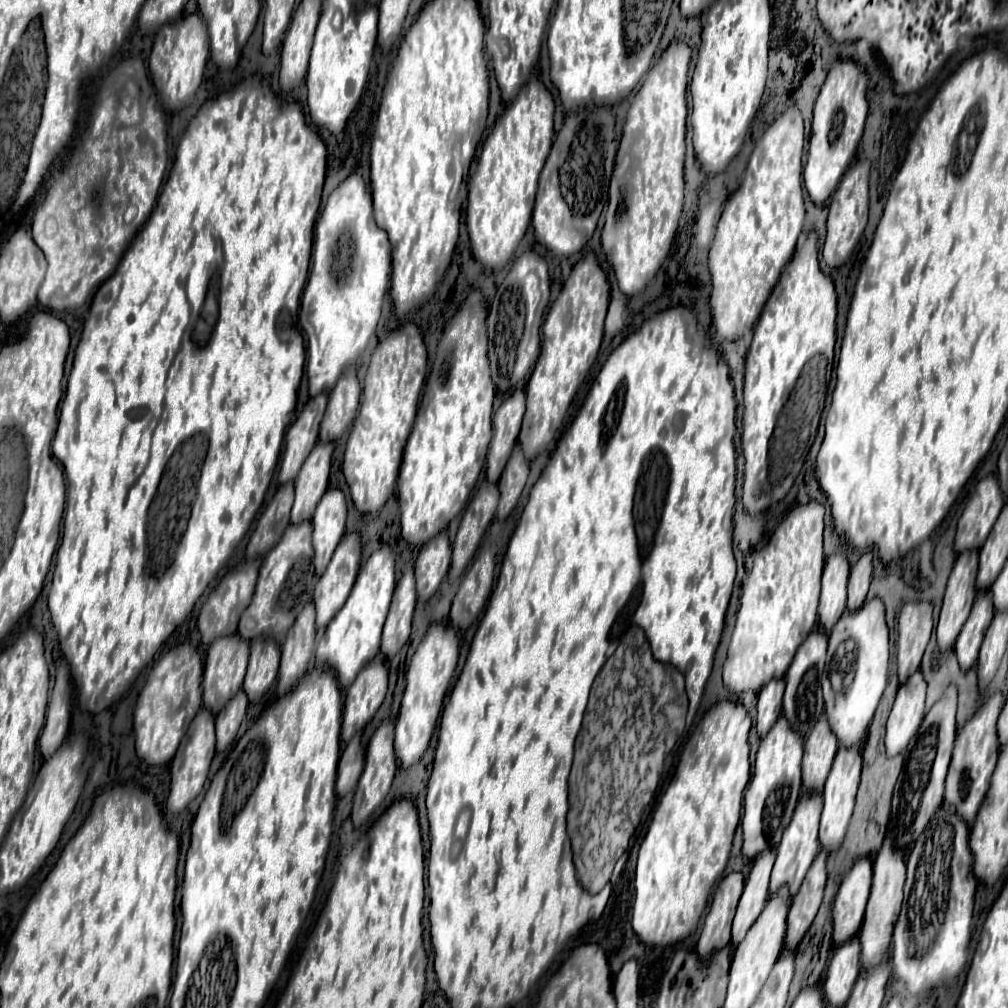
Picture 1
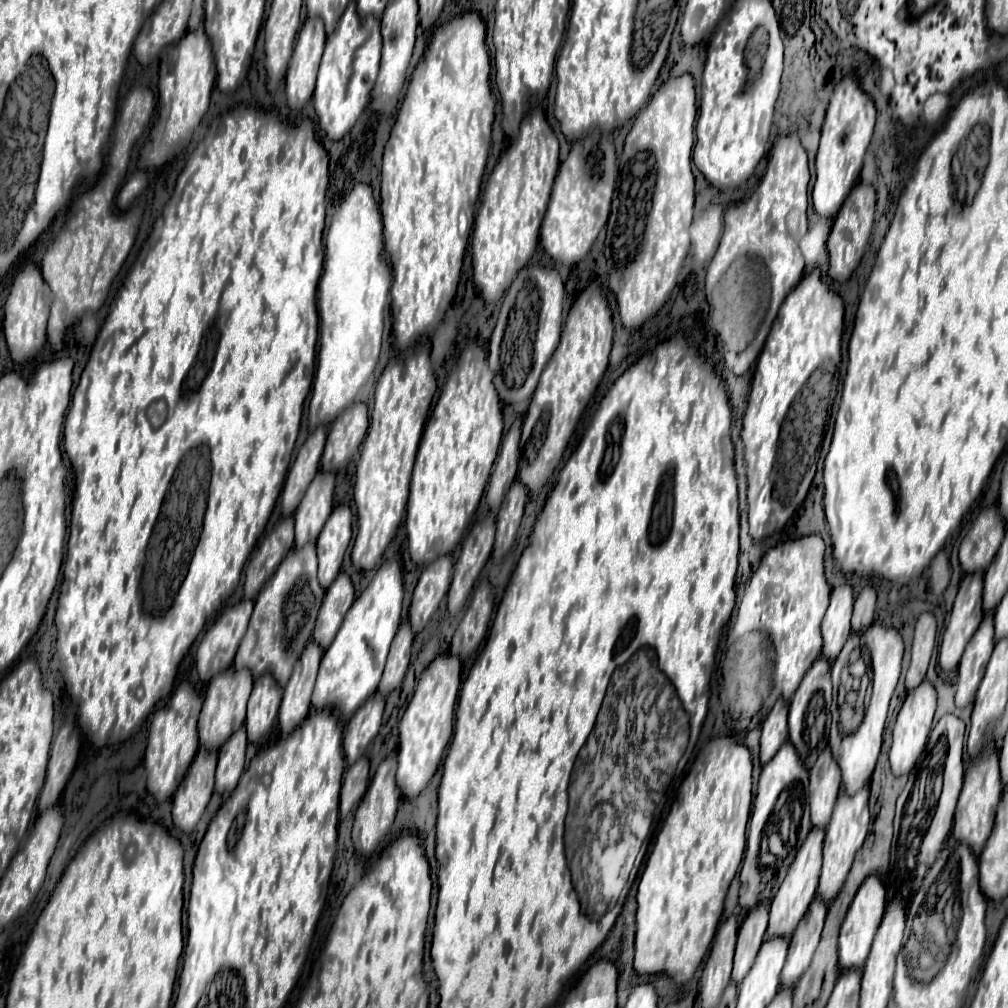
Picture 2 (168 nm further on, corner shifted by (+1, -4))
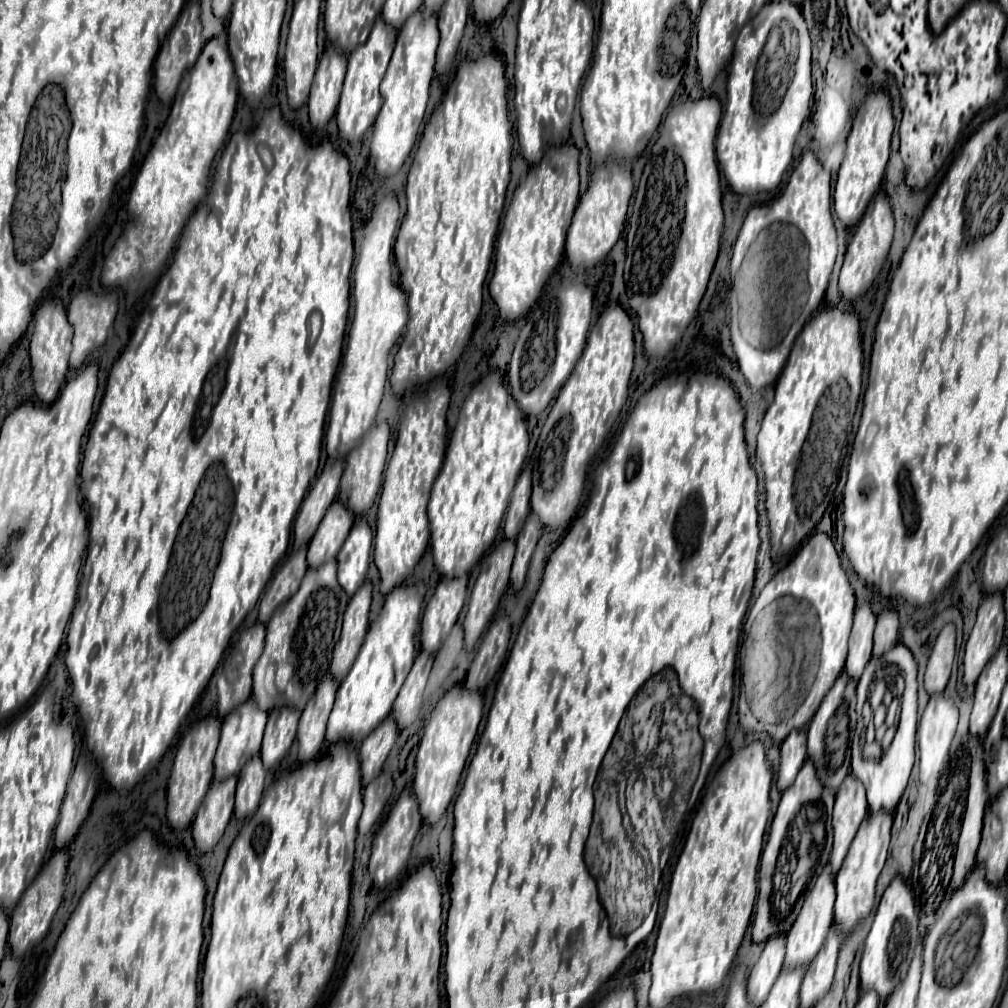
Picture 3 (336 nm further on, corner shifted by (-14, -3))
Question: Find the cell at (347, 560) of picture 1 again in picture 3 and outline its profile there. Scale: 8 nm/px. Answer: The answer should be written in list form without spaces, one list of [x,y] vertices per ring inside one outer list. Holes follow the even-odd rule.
[[[365,581],[351,597],[345,609],[341,639],[333,649],[331,675],[335,677],[337,683],[343,679],[343,673],[347,673],[347,669],[351,667],[351,661],[355,661],[355,653],[359,653],[359,645],[363,643],[369,625],[369,605],[371,605],[371,581]]]

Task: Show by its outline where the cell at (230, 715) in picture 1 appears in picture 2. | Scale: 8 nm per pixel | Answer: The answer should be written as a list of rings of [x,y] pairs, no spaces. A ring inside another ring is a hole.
[[[242,726],[220,748],[218,770],[216,770],[216,792],[230,796],[232,790],[236,788],[236,782],[240,780],[240,774],[244,772],[244,764],[246,764],[246,746],[248,746],[248,738]]]

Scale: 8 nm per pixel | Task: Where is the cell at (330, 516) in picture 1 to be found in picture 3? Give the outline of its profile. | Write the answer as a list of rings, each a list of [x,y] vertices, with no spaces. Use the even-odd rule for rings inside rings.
[[[357,517],[349,531],[349,537],[345,539],[337,555],[339,563],[337,579],[349,597],[365,581],[369,567],[369,553],[371,553],[371,527],[363,517]]]

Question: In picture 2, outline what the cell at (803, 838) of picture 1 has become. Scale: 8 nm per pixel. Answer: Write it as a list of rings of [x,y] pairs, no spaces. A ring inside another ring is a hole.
[[[812,828],[806,842],[802,848],[798,848],[794,862],[788,868],[788,874],[774,896],[774,902],[770,906],[770,924],[768,924],[768,934],[766,938],[792,938],[796,926],[808,912],[810,902],[816,896],[816,886],[818,886],[818,876],[820,876],[820,866],[822,866],[822,842],[824,842],[824,830]]]

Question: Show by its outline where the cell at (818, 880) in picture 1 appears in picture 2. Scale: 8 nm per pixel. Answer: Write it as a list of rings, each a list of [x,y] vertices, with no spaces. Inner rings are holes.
[[[820,898],[812,900],[808,914],[804,916],[802,924],[796,928],[792,936],[786,966],[782,970],[782,986],[792,988],[802,978],[802,974],[808,970],[814,958],[814,952],[818,948],[818,942],[820,942],[826,910],[828,906]]]

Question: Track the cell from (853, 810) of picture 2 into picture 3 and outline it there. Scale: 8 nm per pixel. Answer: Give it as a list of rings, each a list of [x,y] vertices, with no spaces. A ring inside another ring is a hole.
[[[877,813],[867,815],[867,819],[859,825],[857,835],[847,851],[847,857],[837,873],[835,885],[837,885],[837,899],[835,899],[835,925],[841,927],[843,935],[847,935],[859,921],[863,921],[871,907],[875,897],[875,883],[877,877],[885,865],[887,859],[887,847],[889,847],[889,831],[891,831],[893,815],[889,813]]]

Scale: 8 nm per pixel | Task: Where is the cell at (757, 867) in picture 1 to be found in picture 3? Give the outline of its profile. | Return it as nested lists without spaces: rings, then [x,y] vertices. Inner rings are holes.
[[[773,935],[765,941],[763,953],[757,959],[757,963],[751,969],[747,993],[753,1005],[761,1005],[771,991],[771,985],[775,983],[775,977],[779,975],[783,967],[783,955],[785,955],[785,939],[783,935]]]

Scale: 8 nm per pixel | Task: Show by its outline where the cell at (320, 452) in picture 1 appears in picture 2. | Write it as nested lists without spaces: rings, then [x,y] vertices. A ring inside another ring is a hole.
[[[318,472],[294,514],[296,550],[300,550],[300,546],[308,542],[316,542],[332,508],[334,508],[334,474]]]

